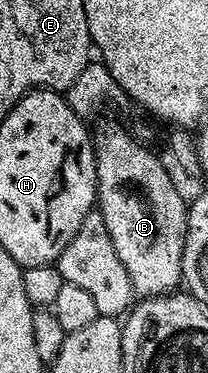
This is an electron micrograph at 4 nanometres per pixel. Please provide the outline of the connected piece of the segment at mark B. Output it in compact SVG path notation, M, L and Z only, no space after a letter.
M103 123L93 131L95 148L95 190L97 210L109 229L113 249L121 257L125 271L129 273L132 292L139 297L166 295L180 286L183 278L183 250L187 232L188 204L183 203L183 195L175 188L167 167L146 147L138 143L119 123Z

